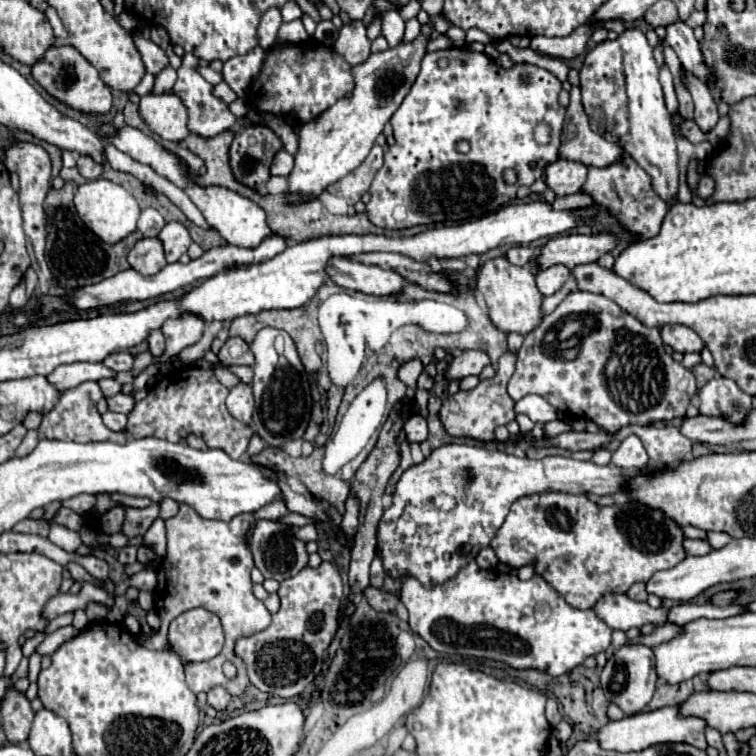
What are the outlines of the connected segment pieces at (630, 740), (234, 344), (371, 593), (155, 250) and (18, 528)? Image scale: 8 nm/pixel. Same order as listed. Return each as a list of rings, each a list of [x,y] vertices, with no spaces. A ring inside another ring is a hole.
[[[664,706],[652,712],[640,712],[616,722],[608,722],[598,730],[596,740],[600,742],[600,746],[604,746],[604,750],[616,750],[616,752],[640,752],[654,744],[670,744],[670,742],[684,742],[700,750],[706,750],[704,730],[706,730],[704,718],[682,716],[680,706]]]
[[[228,338],[224,346],[218,352],[218,360],[224,366],[234,366],[234,364],[254,364],[254,354],[250,352],[248,344],[242,338]]]
[[[368,586],[364,590],[364,598],[368,600],[368,604],[372,608],[376,608],[376,610],[390,610],[390,612],[394,612],[396,602],[398,602],[398,598],[394,594],[390,594],[386,590],[380,590],[380,588],[374,588],[374,586]]]
[[[158,238],[138,240],[128,254],[128,262],[130,262],[130,268],[134,268],[136,272],[140,272],[144,276],[156,274],[158,270],[162,270],[166,266],[162,242]]]
[[[24,518],[22,522],[18,522],[10,532],[26,532],[26,534],[40,534],[40,536],[48,536],[48,522],[42,520],[32,520],[32,518]]]

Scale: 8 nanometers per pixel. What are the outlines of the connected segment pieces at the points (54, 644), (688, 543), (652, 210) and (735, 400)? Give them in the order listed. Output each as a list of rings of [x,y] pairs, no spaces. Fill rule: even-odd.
[[[74,626],[58,628],[56,632],[48,634],[48,636],[42,640],[42,644],[38,644],[36,652],[42,654],[42,656],[50,656],[50,654],[54,654],[66,640],[70,640],[74,634],[78,634],[78,630],[74,630]]]
[[[686,538],[686,540],[684,540],[684,550],[686,550],[688,556],[704,556],[704,554],[708,554],[712,548],[710,548],[708,542],[704,542],[704,540],[690,540],[690,538]]]
[[[624,154],[624,160],[618,164],[612,164],[608,168],[590,168],[588,180],[584,188],[588,194],[592,194],[594,204],[610,210],[616,214],[616,218],[640,240],[652,238],[660,232],[660,224],[668,212],[666,202],[654,192],[652,188],[652,178],[628,156]]]
[[[724,376],[712,378],[698,392],[698,400],[700,400],[700,406],[698,406],[700,414],[712,416],[712,418],[722,416],[736,426],[744,424],[744,418],[754,410],[754,396],[744,394],[736,386],[736,382]]]

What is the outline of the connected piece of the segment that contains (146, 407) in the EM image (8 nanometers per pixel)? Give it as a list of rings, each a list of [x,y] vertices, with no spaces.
[[[174,368],[168,374],[160,376],[158,382],[148,390],[148,396],[134,406],[134,410],[128,414],[126,430],[128,434],[132,434],[132,438],[156,436],[170,442],[180,442],[188,434],[196,434],[204,438],[208,448],[224,450],[230,458],[238,460],[246,452],[246,446],[254,436],[254,430],[248,424],[232,418],[224,404],[226,396],[228,388],[214,378],[210,368]]]

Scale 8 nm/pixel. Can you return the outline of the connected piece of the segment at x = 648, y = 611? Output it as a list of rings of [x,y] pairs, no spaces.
[[[604,594],[600,602],[592,608],[596,616],[608,626],[616,626],[616,630],[628,630],[634,626],[642,626],[646,622],[666,624],[668,608],[650,608],[646,602],[634,602],[626,594]]]

